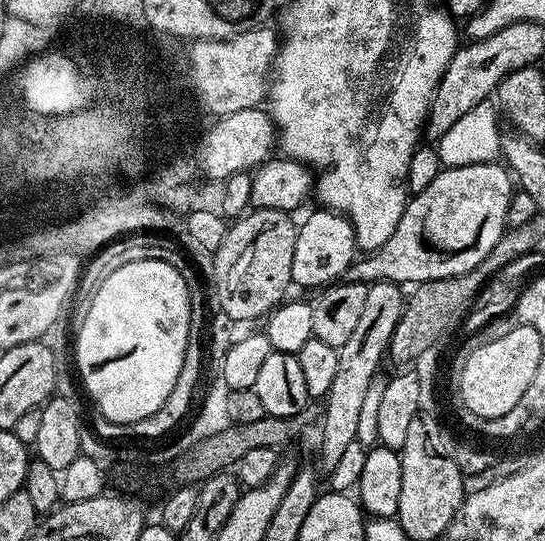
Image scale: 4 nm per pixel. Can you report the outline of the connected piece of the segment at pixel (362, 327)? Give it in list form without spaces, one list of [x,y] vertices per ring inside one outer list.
[[[390,280],[378,281],[368,287],[365,294],[365,307],[353,335],[339,349],[337,371],[333,373],[333,383],[329,385],[323,408],[323,445],[319,448],[319,464],[323,472],[330,474],[333,466],[341,459],[341,453],[349,442],[360,439],[359,423],[363,420],[363,411],[368,411],[367,395],[371,392],[371,383],[379,372],[379,363],[388,355],[393,330],[403,313],[405,292],[398,284]]]

